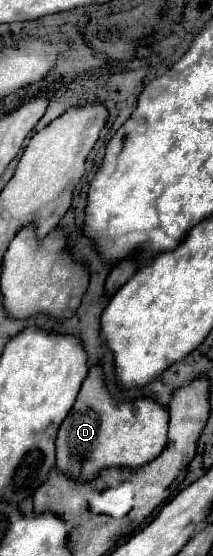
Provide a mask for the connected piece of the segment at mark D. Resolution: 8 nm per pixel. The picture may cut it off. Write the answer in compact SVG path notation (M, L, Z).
M101 365L91 367L89 375L85 377L79 395L75 399L75 405L71 407L69 415L61 423L55 439L57 447L57 469L61 469L67 475L73 475L77 479L89 479L99 469L119 465L119 467L141 467L153 457L161 453L161 449L167 443L167 423L169 423L169 411L165 405L161 405L153 397L143 397L139 403L119 403L111 397L109 389L105 387L105 377Z

